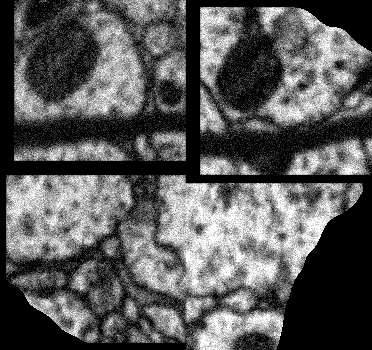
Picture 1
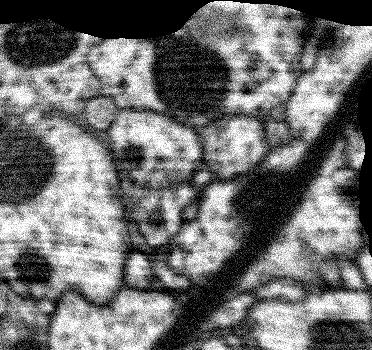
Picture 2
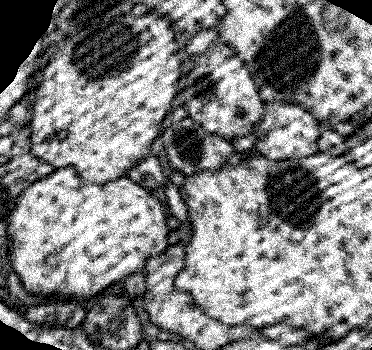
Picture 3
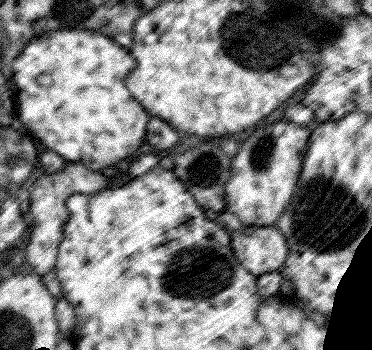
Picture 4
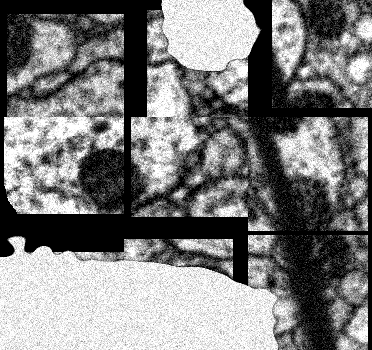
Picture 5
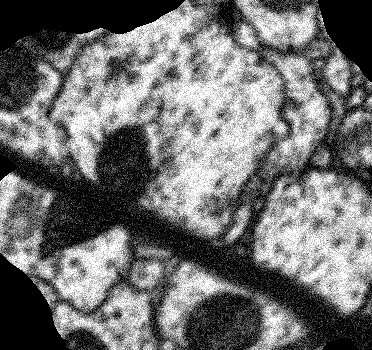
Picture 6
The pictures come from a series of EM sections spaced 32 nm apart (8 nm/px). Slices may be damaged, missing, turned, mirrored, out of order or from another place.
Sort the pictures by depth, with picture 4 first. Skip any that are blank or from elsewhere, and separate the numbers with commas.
4, 3, 6, 1, 2, 5

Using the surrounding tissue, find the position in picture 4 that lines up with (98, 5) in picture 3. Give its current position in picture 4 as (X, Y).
(304, 24)

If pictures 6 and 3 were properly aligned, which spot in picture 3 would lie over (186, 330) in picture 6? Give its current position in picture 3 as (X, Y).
(134, 29)

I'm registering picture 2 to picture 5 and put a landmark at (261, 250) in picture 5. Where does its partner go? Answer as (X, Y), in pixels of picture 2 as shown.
(128, 116)

